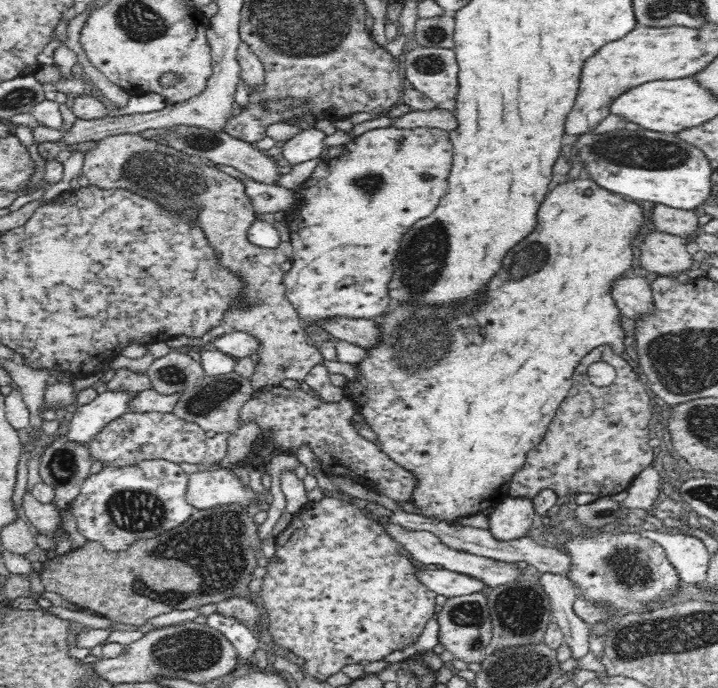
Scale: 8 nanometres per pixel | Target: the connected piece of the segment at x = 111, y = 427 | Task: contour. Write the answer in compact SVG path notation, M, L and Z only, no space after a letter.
M126 412L112 420L87 445L91 458L102 466L132 466L146 460L166 460L176 464L217 464L228 454L229 434L206 438L206 431L193 422L186 422L173 413Z

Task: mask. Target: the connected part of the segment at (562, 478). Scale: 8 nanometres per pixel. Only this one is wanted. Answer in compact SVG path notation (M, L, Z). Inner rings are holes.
M610 345L591 350L574 372L574 386L568 398L556 412L554 422L542 442L526 455L524 466L512 476L509 496L529 498L542 490L552 490L557 496L590 493L608 497L626 491L631 482L647 466L653 464L653 449L649 446L650 418L661 413L651 406L648 387L643 384L630 364L616 354ZM594 362L607 362L616 370L616 380L610 386L594 386L586 374Z

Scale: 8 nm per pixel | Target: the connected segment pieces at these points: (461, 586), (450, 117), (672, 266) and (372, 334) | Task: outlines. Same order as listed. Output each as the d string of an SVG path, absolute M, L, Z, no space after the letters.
M418 569L415 575L424 586L447 598L477 593L486 587L477 578L446 569Z
M438 107L432 110L412 110L400 117L391 120L391 126L396 128L438 128L450 132L457 128L457 118L453 111Z
M662 231L644 236L640 250L640 269L645 273L676 275L692 266L694 256L686 251L685 239Z
M332 317L322 319L317 325L338 340L346 340L368 350L379 343L379 328L373 319Z

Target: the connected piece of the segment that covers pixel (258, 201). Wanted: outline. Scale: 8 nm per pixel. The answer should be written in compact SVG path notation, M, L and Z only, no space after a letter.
M248 177L241 181L256 213L276 214L280 217L293 203L293 191L290 189L280 185L259 183Z

